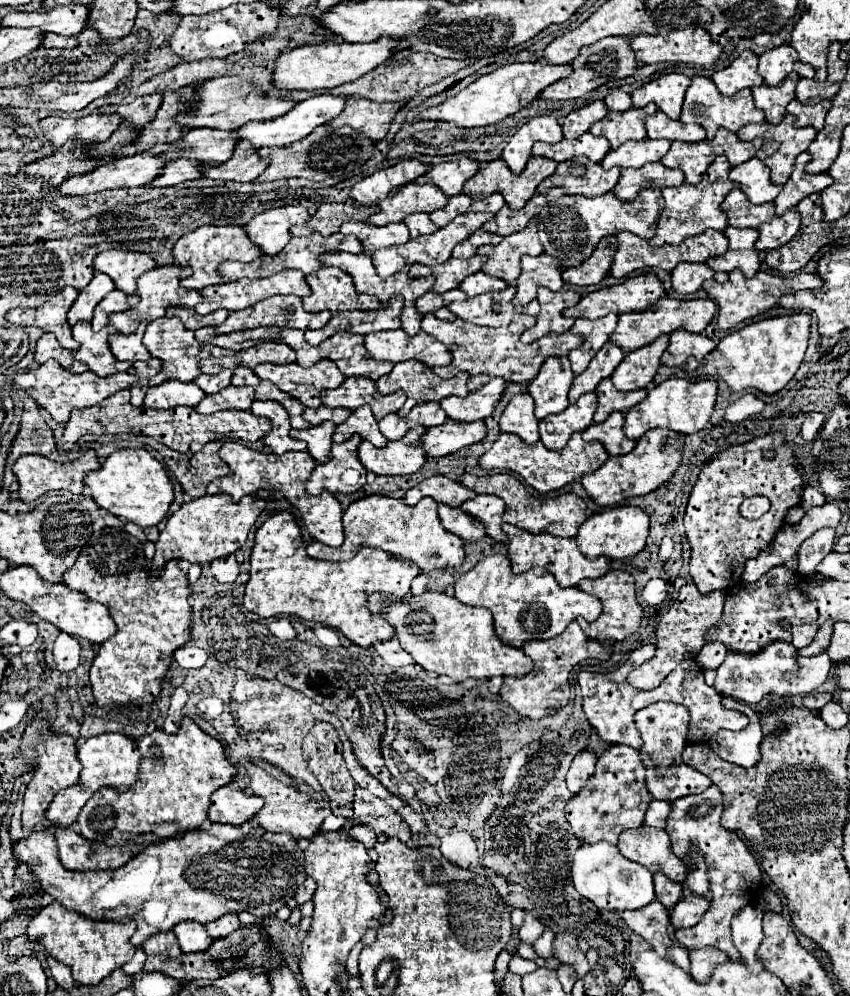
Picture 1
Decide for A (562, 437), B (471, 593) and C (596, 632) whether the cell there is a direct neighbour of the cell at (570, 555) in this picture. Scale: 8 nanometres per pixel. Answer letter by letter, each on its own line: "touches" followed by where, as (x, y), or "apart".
A: apart
B: touches (537, 566)
C: touches (591, 577)

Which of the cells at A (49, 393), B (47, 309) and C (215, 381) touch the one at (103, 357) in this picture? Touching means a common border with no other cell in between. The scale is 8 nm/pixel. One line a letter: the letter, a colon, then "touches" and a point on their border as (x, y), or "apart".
A: touches (110, 374)
B: touches (75, 339)
C: apart

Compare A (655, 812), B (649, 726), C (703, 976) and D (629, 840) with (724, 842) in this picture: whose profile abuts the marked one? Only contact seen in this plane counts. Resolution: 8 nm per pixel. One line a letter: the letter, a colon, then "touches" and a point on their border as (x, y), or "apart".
A: touches (667, 815)
B: touches (693, 794)
C: touches (714, 947)
D: touches (671, 849)

